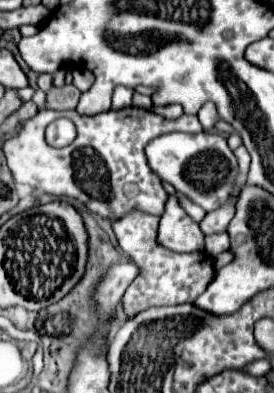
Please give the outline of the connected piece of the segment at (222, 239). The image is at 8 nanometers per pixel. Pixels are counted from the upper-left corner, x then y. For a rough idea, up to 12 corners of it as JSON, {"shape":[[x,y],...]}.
{"shape":[[228,232],[206,236],[206,254],[230,248]]}

